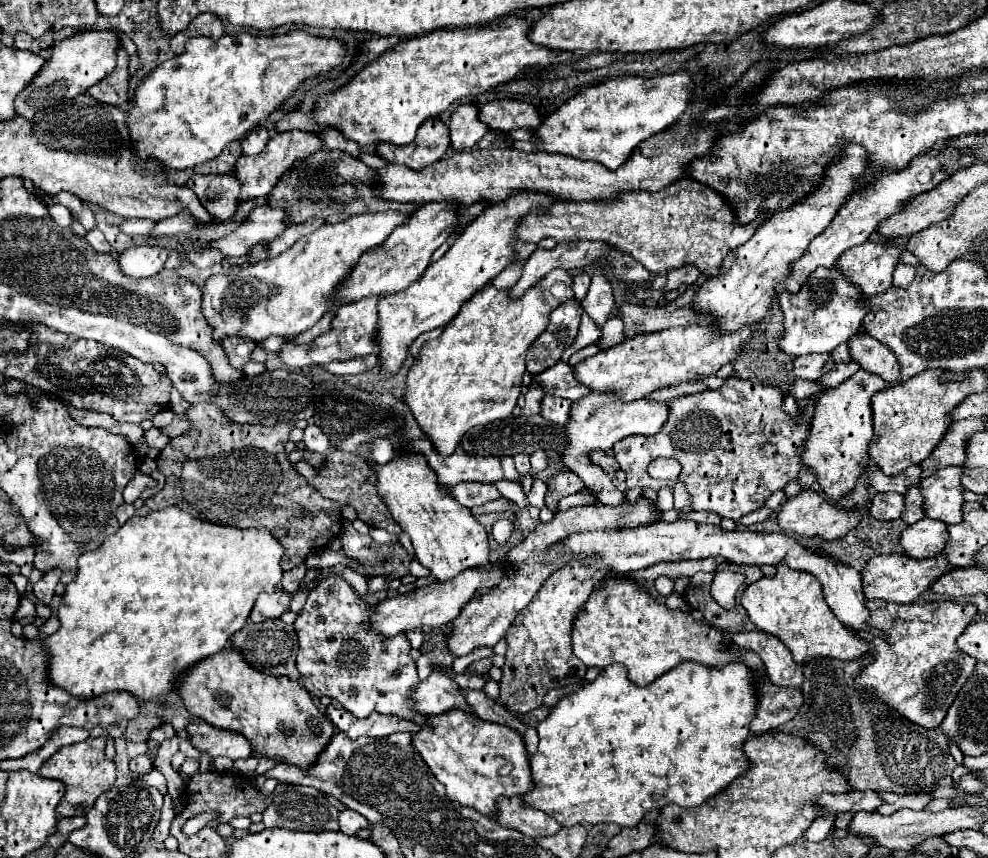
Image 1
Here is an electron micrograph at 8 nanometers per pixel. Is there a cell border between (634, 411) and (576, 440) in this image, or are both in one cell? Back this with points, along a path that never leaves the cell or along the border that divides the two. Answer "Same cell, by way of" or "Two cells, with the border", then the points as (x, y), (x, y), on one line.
Same cell, by way of (610, 417)

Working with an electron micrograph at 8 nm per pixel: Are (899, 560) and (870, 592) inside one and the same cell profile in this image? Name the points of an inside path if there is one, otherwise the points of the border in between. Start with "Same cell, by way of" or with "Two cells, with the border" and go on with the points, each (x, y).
Same cell, by way of (899, 573), (906, 579)

